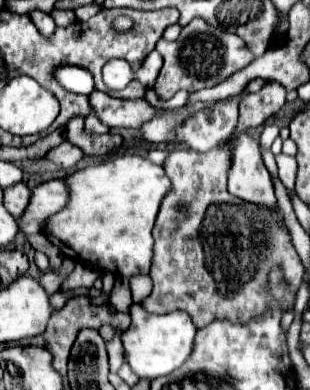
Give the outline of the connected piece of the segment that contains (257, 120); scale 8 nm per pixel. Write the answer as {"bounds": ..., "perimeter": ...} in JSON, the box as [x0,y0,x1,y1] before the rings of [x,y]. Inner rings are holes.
{"bounds":[240,82,286,128],"perimeter":[[[268,82],[258,94],[250,94],[240,102],[240,128],[258,128],[266,118],[278,114],[286,104],[286,90],[278,82]]]}

